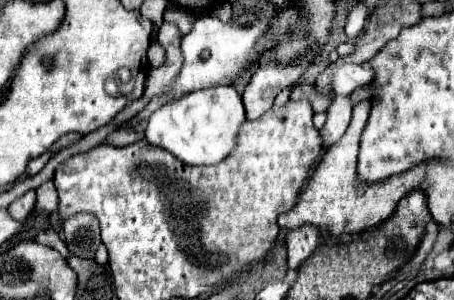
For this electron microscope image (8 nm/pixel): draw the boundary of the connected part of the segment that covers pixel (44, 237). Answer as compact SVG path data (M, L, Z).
M39 232L39 234L37 234L37 242L39 242L39 244L47 244L47 246L55 248L63 258L67 258L67 256L69 256L67 246L65 246L65 242L57 236L57 232Z

